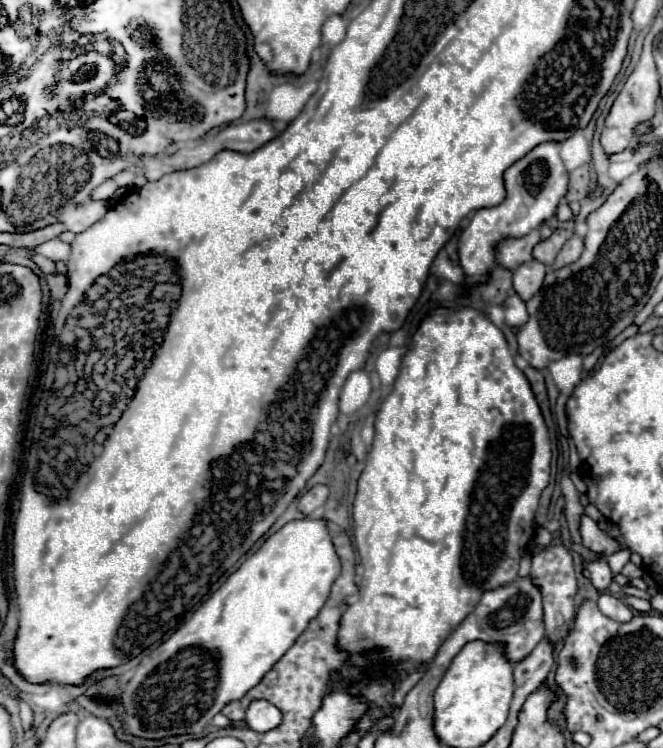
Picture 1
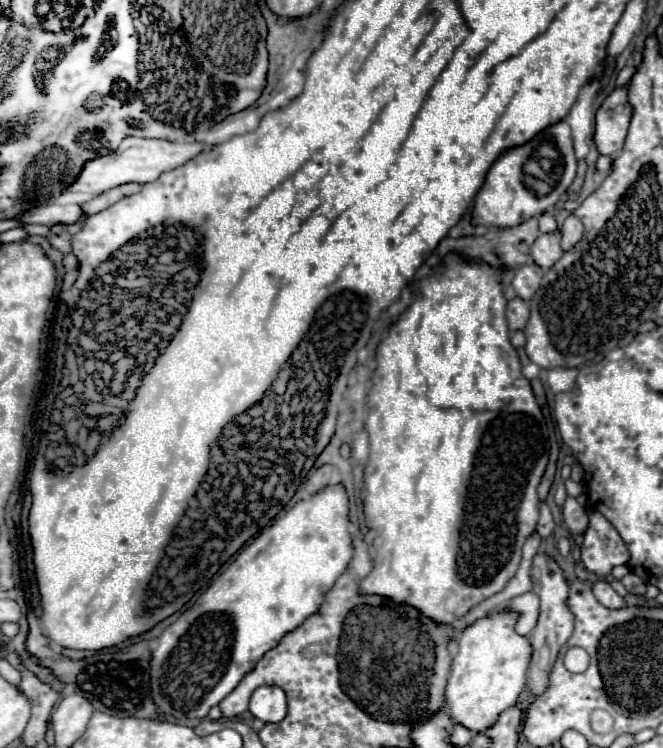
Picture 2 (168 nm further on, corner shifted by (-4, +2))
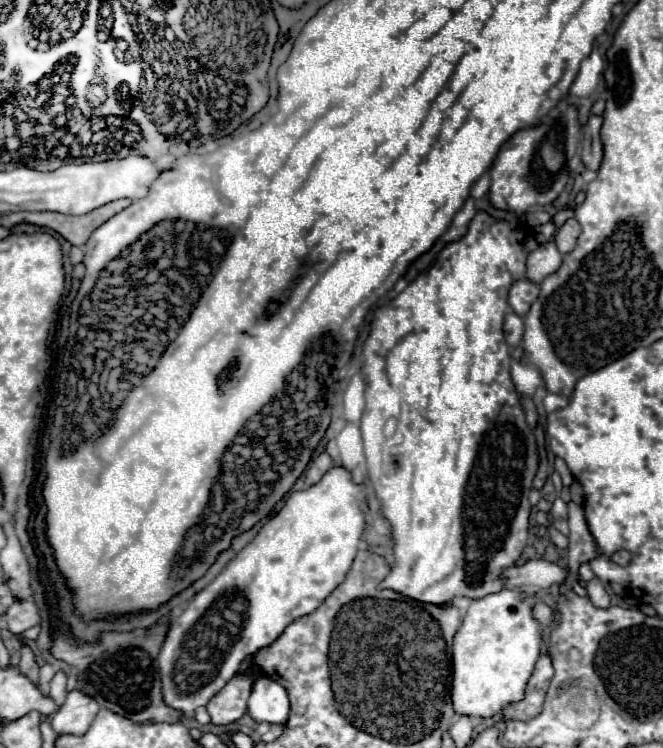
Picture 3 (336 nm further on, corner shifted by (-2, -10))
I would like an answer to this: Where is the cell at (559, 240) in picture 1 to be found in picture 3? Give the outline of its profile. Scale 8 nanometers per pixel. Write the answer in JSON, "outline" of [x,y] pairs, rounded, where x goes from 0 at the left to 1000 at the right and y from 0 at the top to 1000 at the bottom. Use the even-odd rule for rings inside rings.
{"outline":[[[834,324],[816,326],[795,342],[795,374],[816,380],[831,364],[837,364],[846,356],[846,345],[849,342],[843,340]]]}

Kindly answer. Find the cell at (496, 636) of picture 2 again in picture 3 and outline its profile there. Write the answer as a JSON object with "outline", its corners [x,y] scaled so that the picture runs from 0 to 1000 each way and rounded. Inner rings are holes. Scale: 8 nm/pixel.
{"outline":[[[768,789],[747,791],[741,797],[729,797],[713,802],[704,821],[698,824],[695,840],[683,853],[683,944],[689,955],[741,960],[753,955],[765,941],[789,936],[789,925],[795,909],[807,893],[807,885],[816,874],[816,834],[804,824],[804,802],[792,789]]]}

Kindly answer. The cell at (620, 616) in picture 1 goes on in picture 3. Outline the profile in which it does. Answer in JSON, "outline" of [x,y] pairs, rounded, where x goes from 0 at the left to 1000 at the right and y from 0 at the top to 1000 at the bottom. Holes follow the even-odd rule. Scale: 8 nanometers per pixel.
{"outline":[[[903,773],[888,775],[882,789],[885,789],[885,794],[888,794],[888,799],[891,799],[891,805],[897,810],[903,810],[903,813],[916,813],[919,810],[919,794],[913,791],[913,783],[910,783],[910,778]]]}

